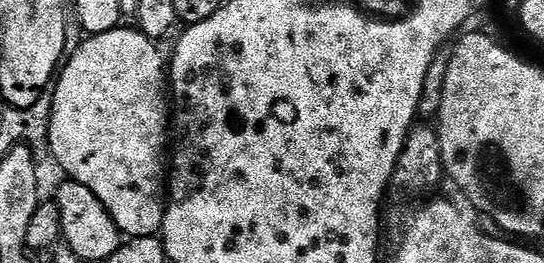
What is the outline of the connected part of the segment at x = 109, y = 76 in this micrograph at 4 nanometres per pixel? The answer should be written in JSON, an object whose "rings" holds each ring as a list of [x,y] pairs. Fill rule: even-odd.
{"rings":[[[119,27],[117,29],[113,29],[112,31],[108,31],[107,33],[95,33],[93,35],[87,36],[85,38],[86,42],[83,43],[82,46],[79,47],[78,50],[75,51],[74,54],[71,52],[69,54],[68,60],[61,66],[60,72],[56,77],[56,84],[53,86],[54,89],[54,106],[50,109],[50,117],[54,120],[54,126],[50,129],[50,149],[49,152],[55,157],[56,160],[59,161],[59,164],[66,172],[67,178],[71,181],[78,181],[84,187],[88,187],[88,191],[92,191],[96,195],[96,199],[100,199],[100,203],[104,203],[104,207],[108,211],[108,215],[112,215],[112,219],[116,223],[116,227],[119,231],[124,234],[127,238],[133,239],[135,237],[152,237],[155,236],[162,228],[162,220],[164,219],[164,215],[166,214],[166,205],[164,204],[164,165],[162,169],[162,156],[167,156],[168,153],[168,141],[166,145],[166,97],[168,101],[168,69],[167,66],[160,59],[160,51],[158,50],[158,45],[155,42],[149,41],[147,37],[138,32],[137,28],[130,27],[130,29],[126,29],[127,27]]]}

